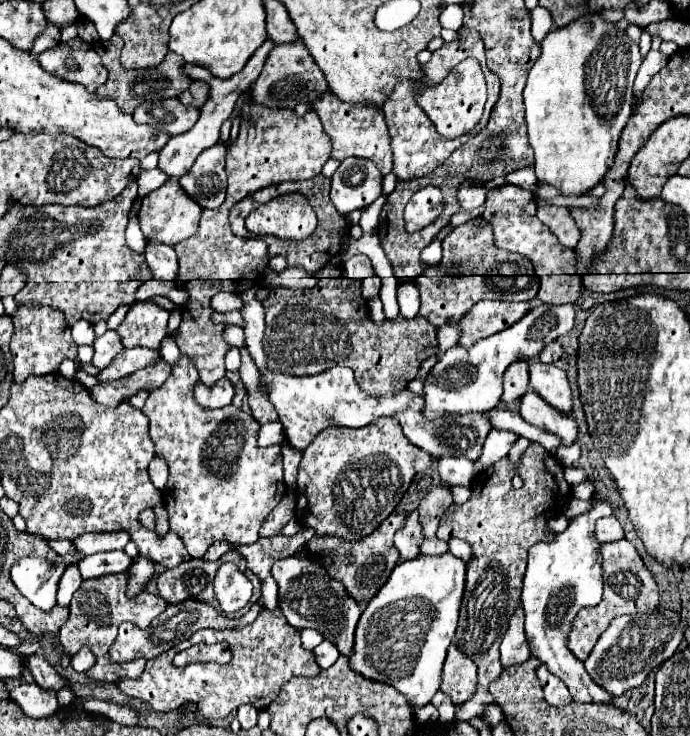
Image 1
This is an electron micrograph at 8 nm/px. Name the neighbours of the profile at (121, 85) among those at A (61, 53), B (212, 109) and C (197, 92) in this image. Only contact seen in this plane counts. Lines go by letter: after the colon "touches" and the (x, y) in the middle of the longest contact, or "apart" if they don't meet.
A: touches (103, 67)
B: touches (186, 73)
C: touches (185, 89)

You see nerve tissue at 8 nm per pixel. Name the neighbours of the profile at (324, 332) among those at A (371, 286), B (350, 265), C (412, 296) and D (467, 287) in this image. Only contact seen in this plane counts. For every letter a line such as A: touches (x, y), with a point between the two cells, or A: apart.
A: touches (362, 292)
B: touches (347, 276)
C: touches (406, 317)
D: touches (427, 320)

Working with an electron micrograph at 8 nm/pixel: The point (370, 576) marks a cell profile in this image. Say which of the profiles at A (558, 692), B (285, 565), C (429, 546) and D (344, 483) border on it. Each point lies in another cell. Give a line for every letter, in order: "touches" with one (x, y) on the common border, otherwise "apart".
A: apart
B: touches (343, 585)
C: apart
D: touches (357, 540)

